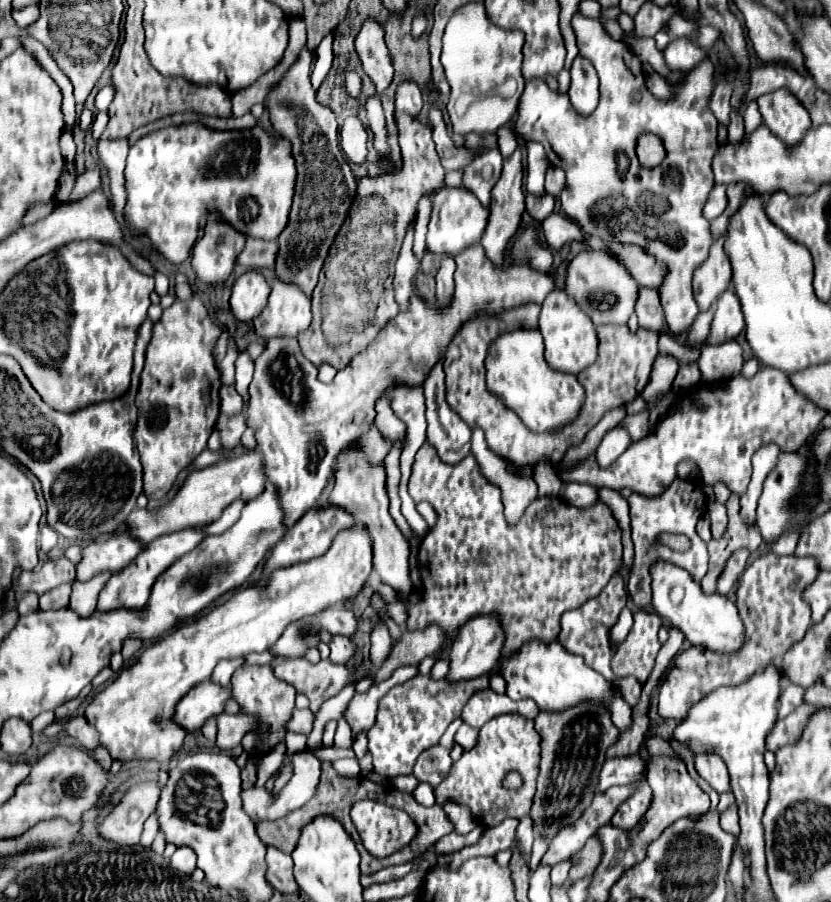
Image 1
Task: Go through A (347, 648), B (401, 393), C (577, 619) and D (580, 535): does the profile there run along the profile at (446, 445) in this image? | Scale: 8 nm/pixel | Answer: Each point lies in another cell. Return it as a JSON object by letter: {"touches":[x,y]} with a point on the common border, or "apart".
{"A":"apart","B":{"touches":[425,411]},"C":"apart","D":{"touches":[440,458]}}

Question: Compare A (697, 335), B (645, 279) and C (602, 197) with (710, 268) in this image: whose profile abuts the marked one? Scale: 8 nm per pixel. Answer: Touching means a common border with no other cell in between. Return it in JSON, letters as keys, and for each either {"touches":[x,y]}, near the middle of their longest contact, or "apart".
{"A":{"touches":[708,308]},"B":"apart","C":{"touches":[692,276]}}

